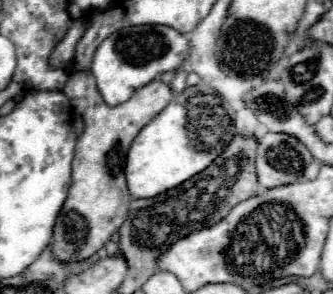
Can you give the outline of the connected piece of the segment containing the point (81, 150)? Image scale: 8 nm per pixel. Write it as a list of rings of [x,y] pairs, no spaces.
[[[71,71],[63,93],[69,97],[73,109],[83,117],[85,131],[77,139],[73,183],[57,217],[49,249],[57,261],[77,263],[95,255],[127,219],[131,195],[123,175],[125,155],[135,135],[167,107],[167,103],[173,99],[173,93],[163,81],[151,81],[143,89],[137,89],[129,101],[109,107],[101,99],[91,71]]]

